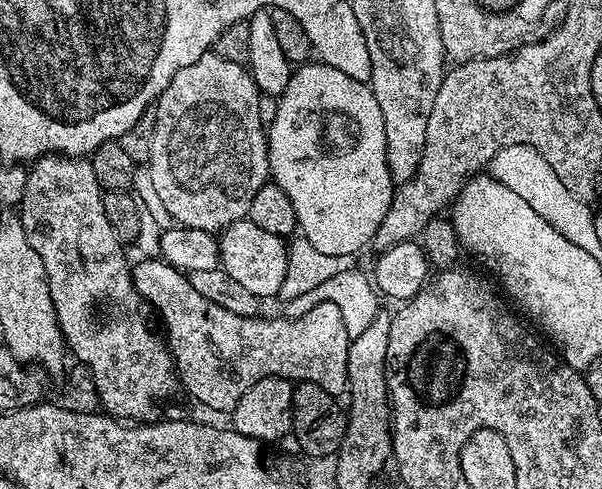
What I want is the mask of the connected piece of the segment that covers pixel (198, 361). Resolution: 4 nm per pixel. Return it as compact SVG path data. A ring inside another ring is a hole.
M162 257L154 258L143 259L139 264L136 262L131 268L131 279L140 297L154 308L158 318L159 315L163 318L162 330L165 332L165 342L171 351L171 358L175 361L178 382L182 390L184 387L201 406L211 411L229 413L237 401L241 401L241 393L265 377L281 377L321 385L325 393L336 397L348 390L346 366L352 338L345 329L345 321L337 305L322 303L309 309L309 313L301 313L301 317L296 319L263 319L259 315L229 313L229 309L209 301L209 297L201 297L201 293L193 289L190 278L184 272L169 265Z

